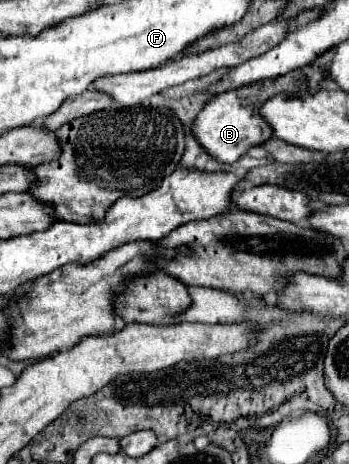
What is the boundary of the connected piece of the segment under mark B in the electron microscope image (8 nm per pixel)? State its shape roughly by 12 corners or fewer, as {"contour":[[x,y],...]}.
{"contour":[[315,63],[215,95],[193,121],[207,155],[235,163],[273,137],[259,105],[275,93],[317,91]]}

